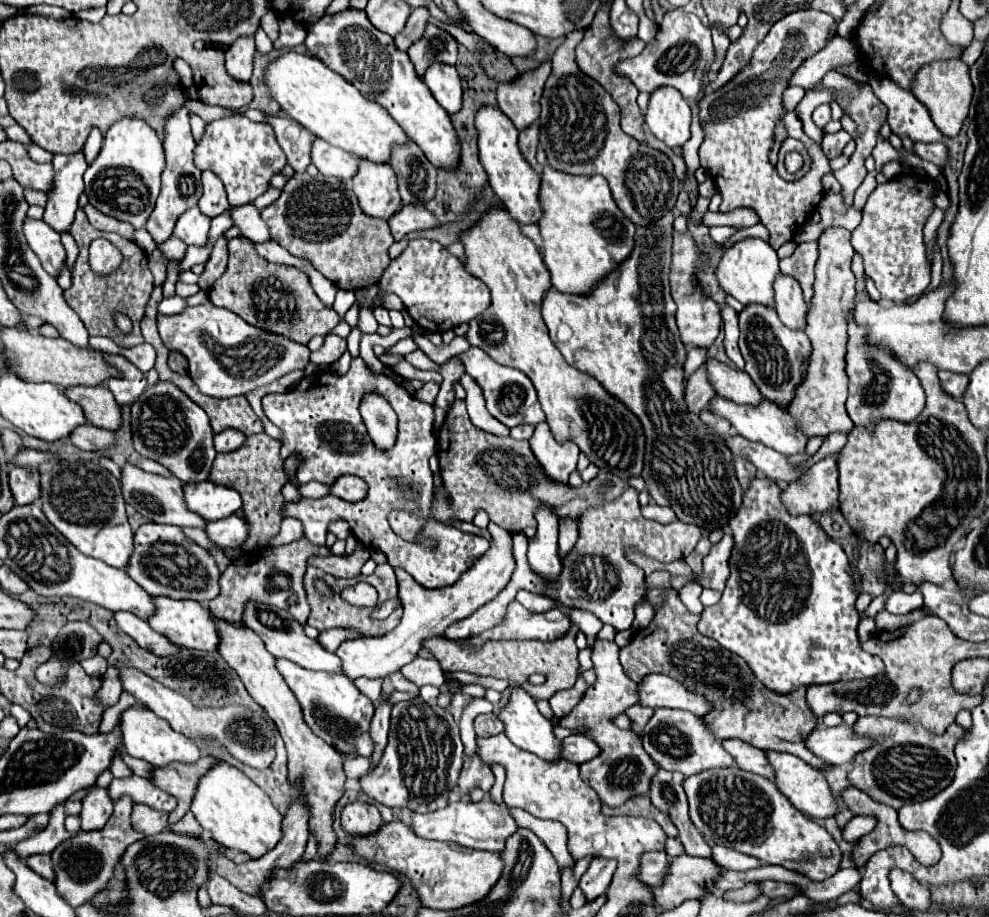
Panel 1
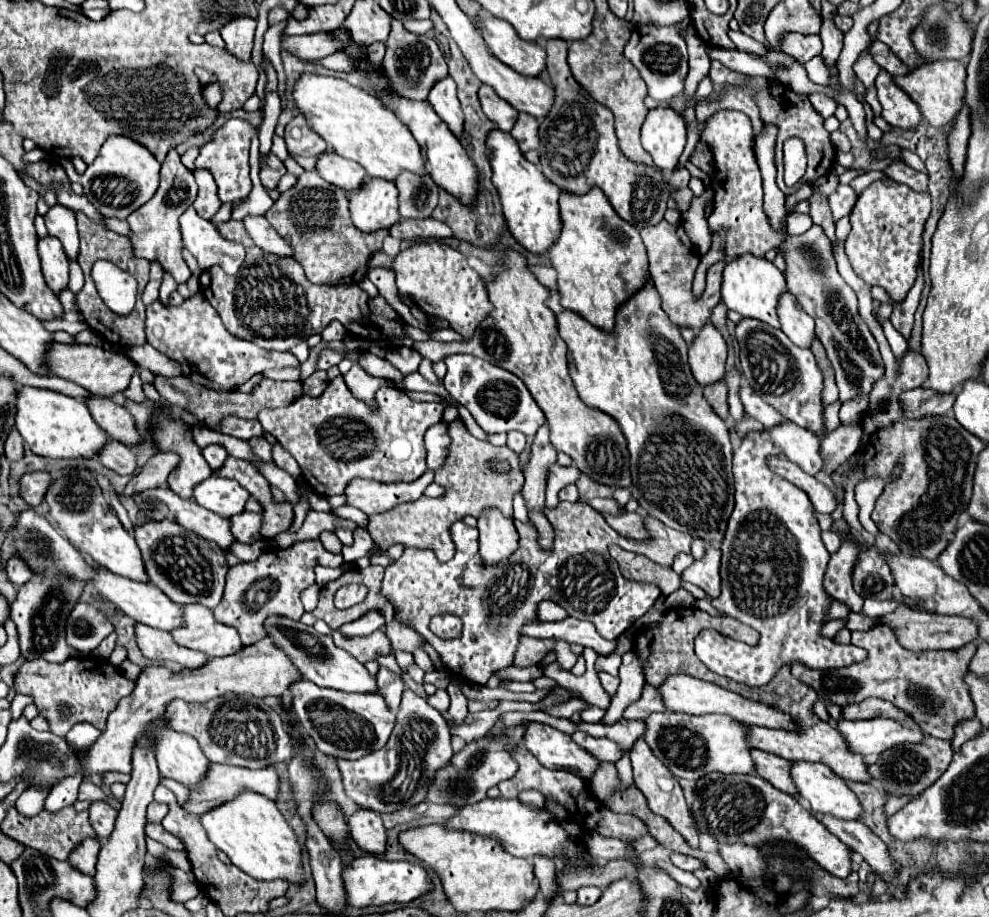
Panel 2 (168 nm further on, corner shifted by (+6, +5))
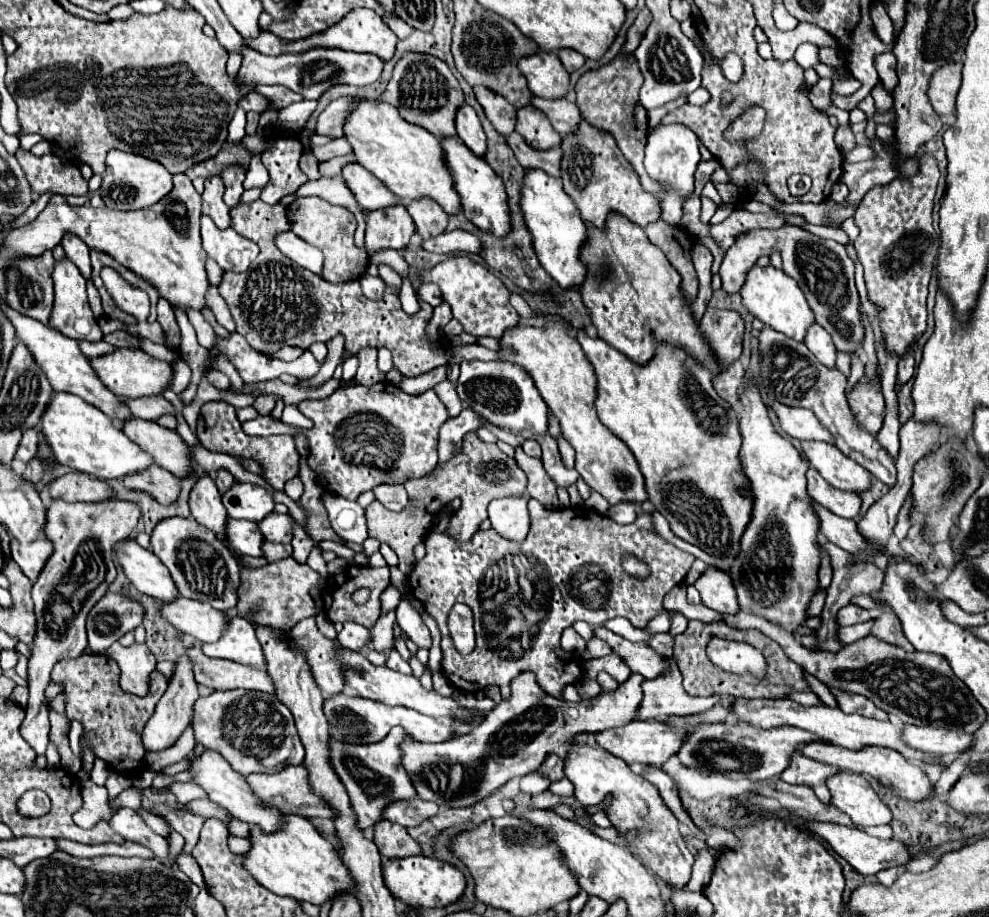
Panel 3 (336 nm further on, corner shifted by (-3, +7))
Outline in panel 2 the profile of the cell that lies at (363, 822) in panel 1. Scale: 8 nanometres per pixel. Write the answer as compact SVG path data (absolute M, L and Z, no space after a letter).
M356 809L348 817L348 829L350 837L358 847L370 853L382 853L386 845L386 829L382 825L382 819L378 813L370 809Z

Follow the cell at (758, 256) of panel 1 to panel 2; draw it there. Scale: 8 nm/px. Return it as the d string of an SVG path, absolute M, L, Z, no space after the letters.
M744 253L726 261L726 267L722 271L722 301L726 303L728 309L740 313L742 317L760 319L768 325L780 327L776 315L776 303L784 291L786 291L784 275L772 261L756 257L752 253Z

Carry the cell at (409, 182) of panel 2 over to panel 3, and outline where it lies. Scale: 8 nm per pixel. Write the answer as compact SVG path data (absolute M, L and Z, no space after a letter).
M431 199L411 201L407 211L413 217L417 233L421 235L421 239L437 237L447 227L447 215L445 215L445 211L437 203L431 203Z

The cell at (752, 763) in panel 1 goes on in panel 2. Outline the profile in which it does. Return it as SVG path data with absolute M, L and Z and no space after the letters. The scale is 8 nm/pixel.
M750 749L750 757L754 761L756 773L762 779L774 783L780 791L788 791L790 795L794 795L794 783L790 781L790 763L786 759L760 749Z

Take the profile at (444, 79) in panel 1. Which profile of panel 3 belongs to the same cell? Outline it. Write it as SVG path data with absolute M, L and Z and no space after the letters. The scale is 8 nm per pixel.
M465 105L465 107L459 109L459 113L457 113L457 133L459 133L461 141L467 145L467 149L471 149L479 157L485 157L487 137L483 133L483 127L481 127L473 107Z

